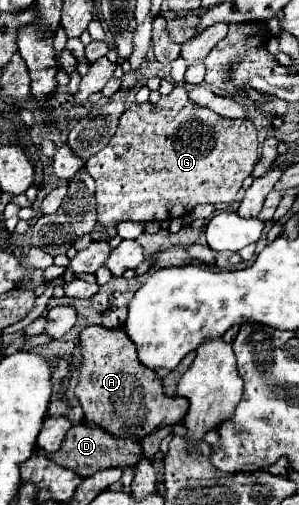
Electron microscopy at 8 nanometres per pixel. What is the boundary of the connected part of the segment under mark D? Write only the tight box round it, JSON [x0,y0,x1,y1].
[34,423,142,477]

